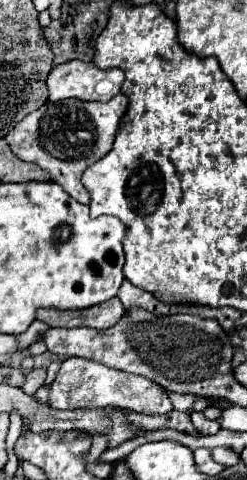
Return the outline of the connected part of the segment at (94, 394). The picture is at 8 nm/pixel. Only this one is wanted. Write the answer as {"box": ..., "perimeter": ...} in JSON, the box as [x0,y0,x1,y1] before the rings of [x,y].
{"box":[49,358,173,414],"perimeter":[[[67,358],[61,364],[61,370],[51,384],[51,396],[49,404],[53,408],[61,410],[71,410],[71,408],[105,408],[105,406],[117,406],[117,408],[127,408],[135,410],[141,414],[167,414],[173,410],[169,394],[157,386],[155,382],[135,376],[123,370],[109,368],[105,364],[99,364],[95,360],[87,358]]]}

